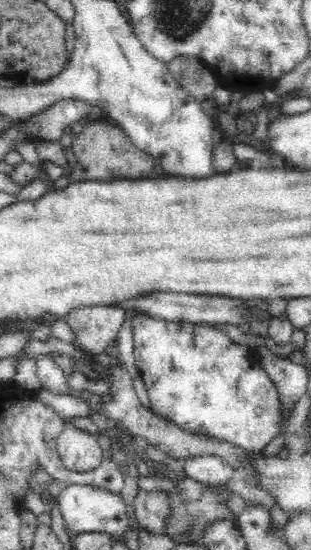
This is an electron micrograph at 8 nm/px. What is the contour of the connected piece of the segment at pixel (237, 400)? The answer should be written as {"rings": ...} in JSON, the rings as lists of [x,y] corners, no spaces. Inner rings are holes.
{"rings":[[[134,314],[130,319],[133,333],[133,353],[135,354],[135,364],[141,378],[146,385],[147,395],[151,403],[151,411],[155,416],[168,419],[178,427],[190,430],[194,433],[204,433],[212,437],[219,437],[232,443],[237,443],[244,449],[253,449],[262,451],[267,443],[274,437],[276,432],[276,407],[278,407],[278,392],[275,384],[268,378],[268,375],[262,370],[254,352],[250,347],[235,343],[226,332],[221,329],[221,325],[206,323],[189,323],[189,322],[168,322],[159,318],[152,318],[144,314]]]}

